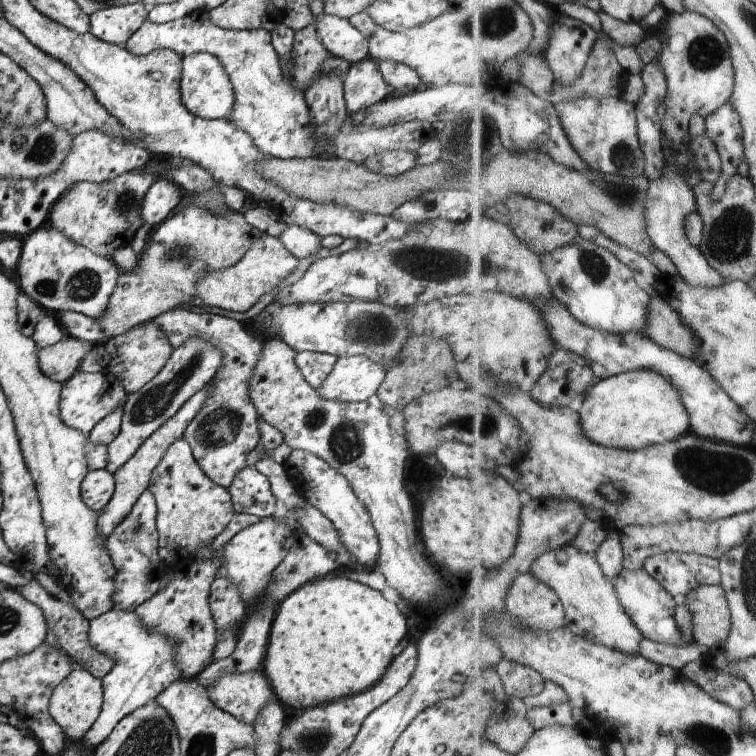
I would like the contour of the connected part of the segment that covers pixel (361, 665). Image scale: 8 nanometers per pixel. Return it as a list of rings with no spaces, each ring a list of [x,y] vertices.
[[[340,576],[304,583],[277,606],[262,672],[280,702],[300,710],[361,693],[374,686],[406,634],[407,615],[380,591]]]

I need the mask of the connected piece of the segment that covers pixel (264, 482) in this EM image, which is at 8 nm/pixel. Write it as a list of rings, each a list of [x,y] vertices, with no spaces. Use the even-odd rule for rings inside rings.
[[[246,466],[237,472],[227,489],[236,513],[255,515],[261,519],[272,516],[277,498],[269,478],[258,472],[255,466]]]

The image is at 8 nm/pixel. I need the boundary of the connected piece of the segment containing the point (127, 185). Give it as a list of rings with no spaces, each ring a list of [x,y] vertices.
[[[138,169],[119,174],[103,183],[75,182],[52,205],[47,225],[94,254],[110,257],[116,249],[130,245],[136,231],[144,225],[141,217],[143,200],[156,179],[157,176]]]

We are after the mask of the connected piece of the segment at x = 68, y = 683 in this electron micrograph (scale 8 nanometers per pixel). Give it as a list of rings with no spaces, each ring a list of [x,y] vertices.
[[[75,668],[58,686],[54,687],[49,700],[51,717],[62,727],[70,742],[80,742],[96,722],[103,703],[101,679],[84,668]]]

